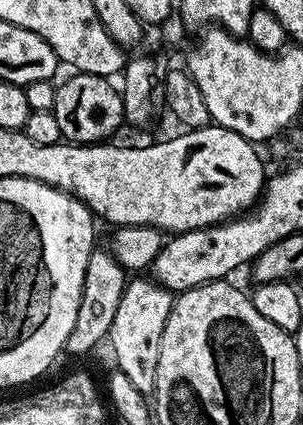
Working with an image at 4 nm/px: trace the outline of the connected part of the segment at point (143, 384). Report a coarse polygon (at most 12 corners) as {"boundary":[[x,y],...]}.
{"boundary":[[134,277],[108,344],[117,370],[154,395],[164,325],[175,296]]}

